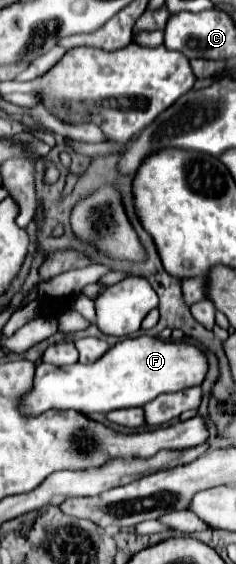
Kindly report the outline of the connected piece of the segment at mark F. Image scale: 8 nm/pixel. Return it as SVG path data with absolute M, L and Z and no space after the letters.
M149 335L123 339L115 347L111 347L99 361L89 365L37 365L33 391L21 399L21 411L25 415L33 415L33 409L37 413L43 413L47 409L75 409L87 415L109 413L111 409L123 407L143 407L157 395L201 385L205 381L207 367L207 355L191 343L161 341Z

